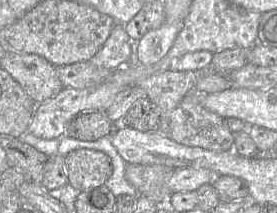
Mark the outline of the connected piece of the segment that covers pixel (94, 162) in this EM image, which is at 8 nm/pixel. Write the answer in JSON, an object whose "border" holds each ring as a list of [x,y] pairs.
{"border":[[[79,148],[64,156],[68,184],[78,191],[104,185],[112,174],[110,157],[99,150]]]}

